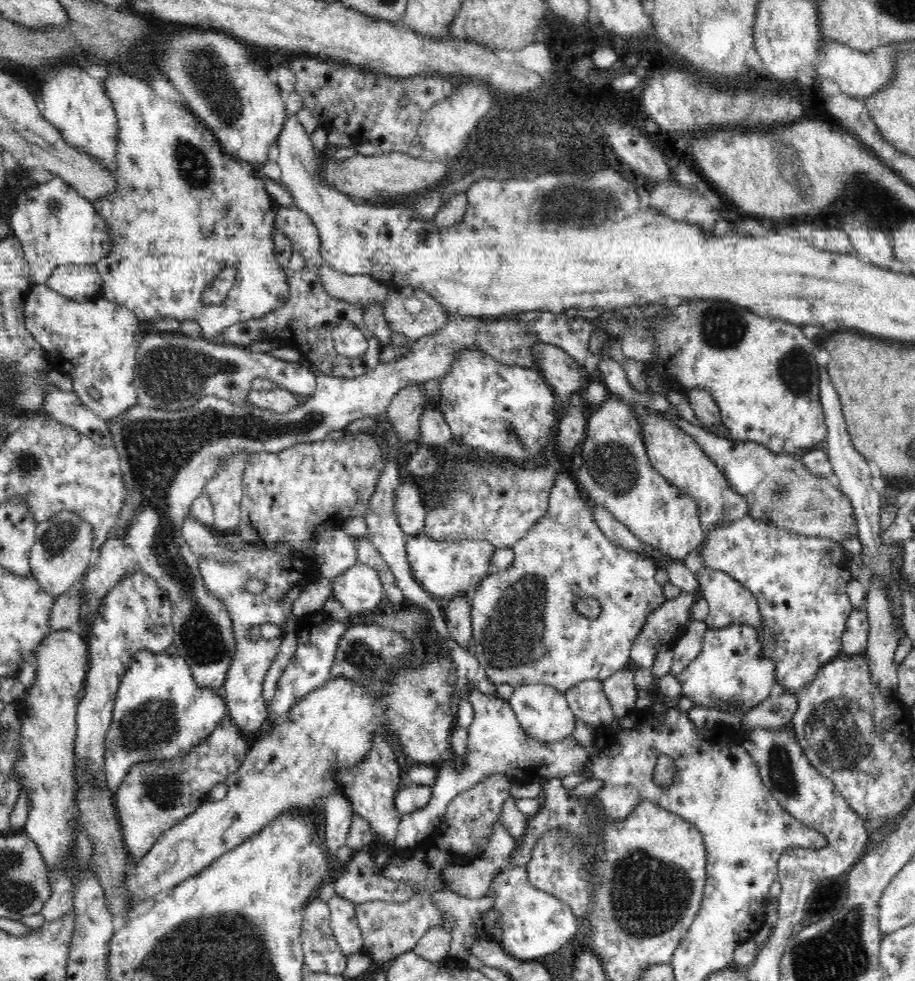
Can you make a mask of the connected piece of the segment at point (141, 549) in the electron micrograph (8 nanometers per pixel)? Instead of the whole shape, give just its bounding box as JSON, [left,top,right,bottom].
[80,312,540,695]

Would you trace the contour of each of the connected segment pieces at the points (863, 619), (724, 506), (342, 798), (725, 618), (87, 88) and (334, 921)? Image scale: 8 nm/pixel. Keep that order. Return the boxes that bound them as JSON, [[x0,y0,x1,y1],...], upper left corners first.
[[841,608,869,656],[630,403,750,540],[323,792,354,859],[697,567,774,644],[42,64,118,172],[327,893,363,956]]

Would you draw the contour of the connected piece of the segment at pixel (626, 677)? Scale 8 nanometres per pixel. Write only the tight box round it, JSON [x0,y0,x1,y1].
[602,668,639,717]

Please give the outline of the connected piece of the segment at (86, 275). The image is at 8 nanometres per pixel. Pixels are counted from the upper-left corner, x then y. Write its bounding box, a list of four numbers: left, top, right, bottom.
[45,265,103,302]

